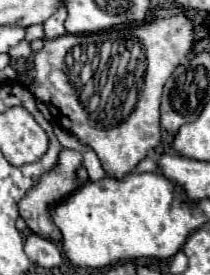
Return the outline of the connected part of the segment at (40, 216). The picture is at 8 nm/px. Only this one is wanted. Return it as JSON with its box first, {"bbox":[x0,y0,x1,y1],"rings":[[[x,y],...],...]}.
{"bbox":[19,149,83,241],"rings":[[[65,149],[61,151],[59,155],[59,165],[55,169],[51,169],[49,173],[45,173],[37,185],[37,189],[31,189],[21,201],[19,201],[19,215],[25,219],[27,227],[33,229],[33,233],[45,237],[45,239],[51,239],[51,241],[59,241],[61,239],[61,233],[59,229],[55,227],[55,223],[51,221],[49,217],[49,207],[55,205],[59,199],[63,199],[67,193],[71,193],[75,187],[77,187],[77,181],[75,181],[75,171],[81,167],[83,163],[83,157],[79,151],[73,151],[73,149]]]}

